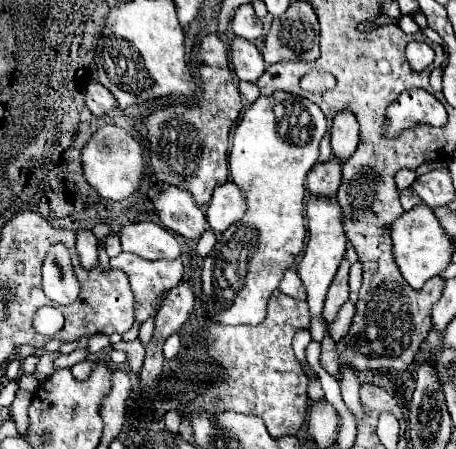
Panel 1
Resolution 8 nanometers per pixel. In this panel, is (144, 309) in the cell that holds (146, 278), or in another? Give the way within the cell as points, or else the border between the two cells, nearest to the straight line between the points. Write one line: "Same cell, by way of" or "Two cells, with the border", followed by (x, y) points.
Same cell, by way of (146, 294)

